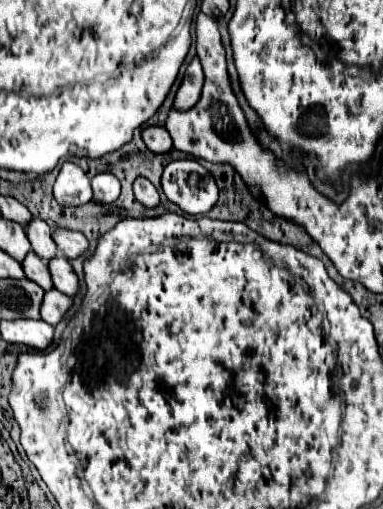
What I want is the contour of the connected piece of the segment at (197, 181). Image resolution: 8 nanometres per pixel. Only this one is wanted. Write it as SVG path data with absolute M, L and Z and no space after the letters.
M173 160L167 164L161 184L165 196L193 216L209 212L219 198L215 178L197 160Z

